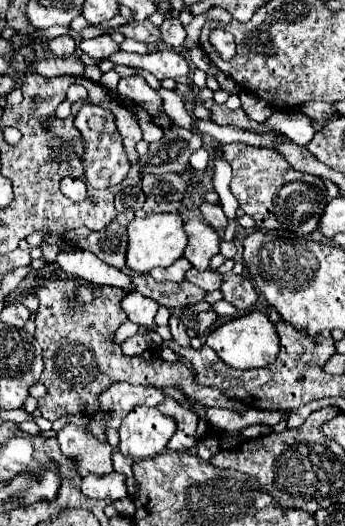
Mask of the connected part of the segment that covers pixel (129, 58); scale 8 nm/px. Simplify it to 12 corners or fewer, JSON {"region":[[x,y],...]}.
{"region":[[161,49],[149,55],[109,57],[115,65],[141,67],[157,79],[189,73],[183,55]]}

